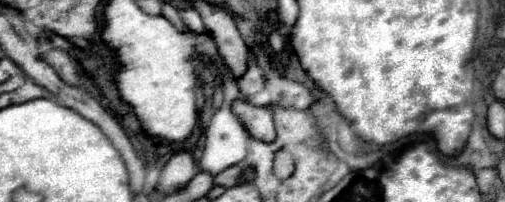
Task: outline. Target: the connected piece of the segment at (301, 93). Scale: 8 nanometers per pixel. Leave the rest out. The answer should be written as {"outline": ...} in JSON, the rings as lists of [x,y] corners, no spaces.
{"outline":[[[255,50],[255,56],[259,58],[259,66],[265,78],[265,88],[269,90],[273,104],[295,110],[307,110],[313,104],[311,92],[303,84],[285,78],[277,68],[273,68],[269,56],[263,50]]]}

